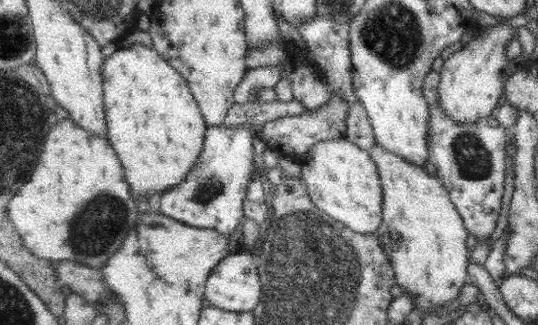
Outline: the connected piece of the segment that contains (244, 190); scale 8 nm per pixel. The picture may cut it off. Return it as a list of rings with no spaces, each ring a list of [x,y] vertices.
[[[243,125],[238,128],[209,126],[205,150],[197,166],[184,183],[174,186],[159,196],[160,211],[177,221],[206,230],[216,230],[239,237],[245,214],[245,201],[257,174],[258,159],[254,139],[260,137],[260,128]]]

